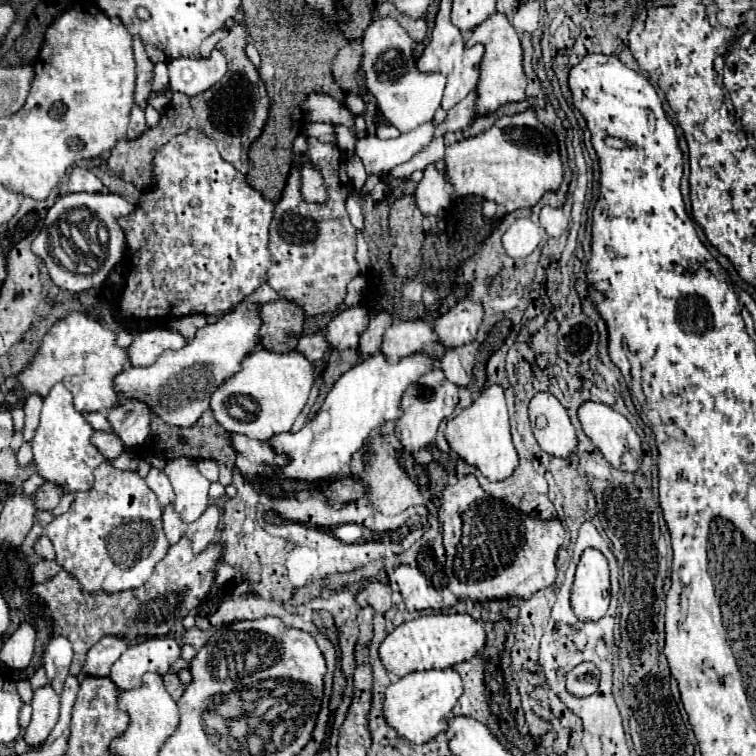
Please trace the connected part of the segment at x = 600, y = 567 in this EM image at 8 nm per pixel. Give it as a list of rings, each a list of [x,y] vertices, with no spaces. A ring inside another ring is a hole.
[[[586,549],[580,557],[570,605],[580,621],[598,621],[610,601],[610,569],[598,549]]]

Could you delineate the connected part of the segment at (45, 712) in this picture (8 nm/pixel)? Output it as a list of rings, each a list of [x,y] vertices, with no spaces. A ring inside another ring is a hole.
[[[50,685],[34,691],[32,699],[32,721],[24,731],[28,747],[38,747],[46,741],[59,718],[60,696]]]

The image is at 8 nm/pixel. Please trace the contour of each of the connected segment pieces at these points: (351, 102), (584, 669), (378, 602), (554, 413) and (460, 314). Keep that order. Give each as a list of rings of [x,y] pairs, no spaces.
[[[346,93],[344,105],[346,105],[346,109],[352,113],[354,119],[356,119],[356,117],[362,117],[364,111],[366,111],[366,103],[364,103],[364,99],[362,99],[358,93]]]
[[[582,663],[566,675],[566,689],[574,697],[586,697],[598,689],[598,679],[600,679],[600,671],[596,669],[596,665]]]
[[[370,583],[356,595],[356,603],[360,607],[372,607],[374,611],[388,611],[392,607],[392,589],[384,583]]]
[[[536,393],[528,405],[532,433],[542,451],[568,457],[576,449],[576,431],[566,409],[552,393]]]
[[[472,299],[458,301],[456,307],[440,315],[432,325],[438,343],[442,343],[446,349],[454,349],[474,341],[476,331],[482,323],[482,315],[484,315],[482,305],[474,303]]]

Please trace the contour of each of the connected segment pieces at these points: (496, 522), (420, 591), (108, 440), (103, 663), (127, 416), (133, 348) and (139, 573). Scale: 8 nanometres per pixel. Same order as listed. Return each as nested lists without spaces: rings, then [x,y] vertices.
[[[466,475],[444,489],[438,517],[442,523],[442,537],[446,549],[444,571],[448,577],[448,589],[458,599],[472,599],[480,603],[508,597],[530,599],[536,591],[554,585],[556,555],[566,537],[566,529],[560,519],[538,519],[518,511],[516,507],[500,499],[494,499],[480,487],[474,475]]]
[[[408,565],[394,567],[394,571],[390,573],[390,581],[398,583],[408,611],[445,608],[440,591],[434,589],[416,567]]]
[[[94,431],[94,435],[90,437],[92,445],[108,459],[108,461],[114,461],[122,451],[124,451],[124,445],[120,445],[120,439],[114,435],[114,433],[104,433],[104,431]]]
[[[104,637],[96,645],[90,647],[86,655],[86,663],[82,671],[78,673],[78,681],[84,681],[86,677],[108,677],[108,669],[112,667],[112,661],[124,653],[126,641],[118,637]]]
[[[120,401],[118,407],[106,411],[112,431],[122,439],[126,449],[138,447],[150,433],[150,409],[142,401]]]
[[[150,329],[136,333],[128,347],[128,359],[132,367],[146,367],[156,361],[156,357],[166,349],[182,349],[186,339],[180,333],[168,329]]]
[[[108,461],[94,469],[94,487],[76,493],[70,509],[56,517],[46,535],[54,543],[56,561],[74,577],[84,593],[118,593],[144,585],[154,565],[166,555],[162,505],[136,471],[120,471]]]

